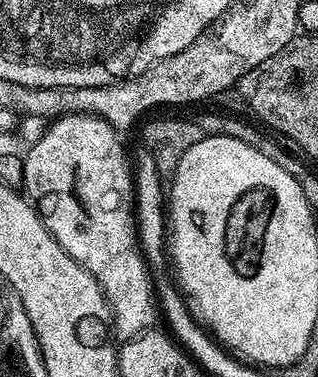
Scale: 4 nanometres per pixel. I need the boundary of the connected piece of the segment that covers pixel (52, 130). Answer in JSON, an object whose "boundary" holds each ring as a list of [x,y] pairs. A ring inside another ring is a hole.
{"boundary":[[[65,114],[63,118],[53,119],[46,127],[46,134],[30,144],[22,158],[21,189],[31,203],[42,198],[42,206],[37,211],[47,232],[100,284],[110,306],[113,333],[119,339],[129,340],[151,329],[160,310],[156,305],[154,280],[138,244],[132,166],[126,163],[126,150],[118,138],[121,138],[119,131],[94,114]]]}

